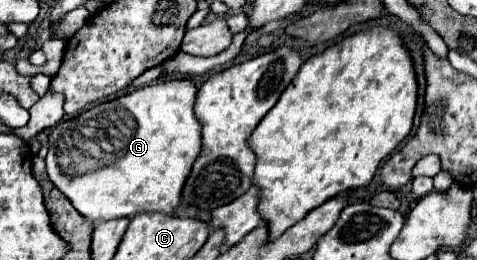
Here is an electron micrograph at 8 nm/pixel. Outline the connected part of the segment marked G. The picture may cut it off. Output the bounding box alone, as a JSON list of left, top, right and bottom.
[45,79,201,221]

